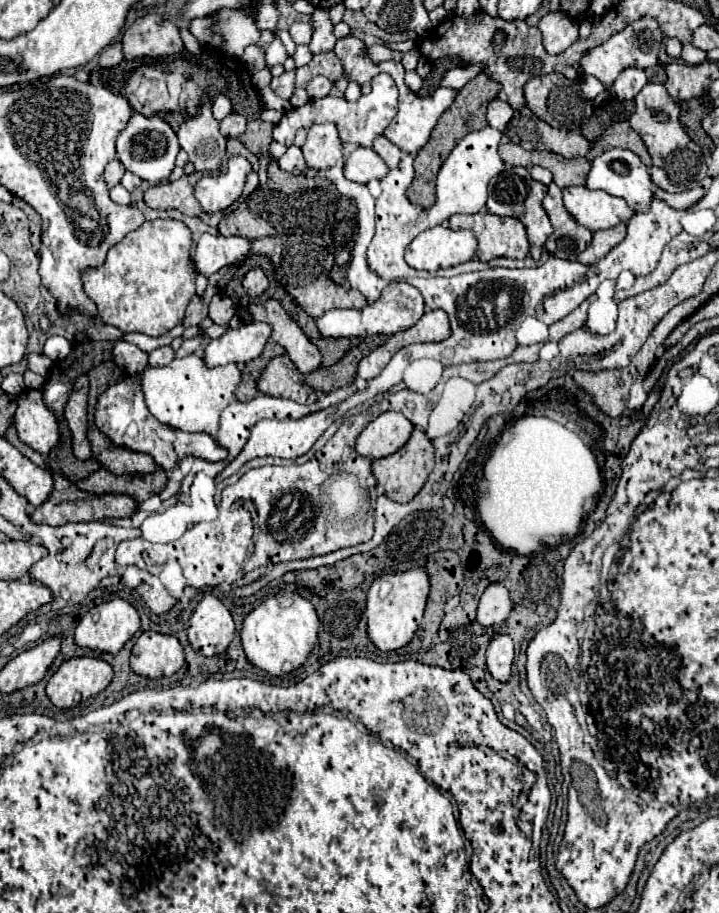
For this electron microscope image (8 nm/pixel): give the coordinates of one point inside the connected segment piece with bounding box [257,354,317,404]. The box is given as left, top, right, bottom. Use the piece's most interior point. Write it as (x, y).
(280, 378)

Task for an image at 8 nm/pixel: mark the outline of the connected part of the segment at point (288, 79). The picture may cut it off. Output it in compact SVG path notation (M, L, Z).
M291 70L291 72L283 72L281 76L277 76L277 78L273 78L271 80L271 88L273 88L273 92L277 94L277 96L281 96L281 98L289 98L291 96L291 92L293 92L293 88L295 88L295 70Z

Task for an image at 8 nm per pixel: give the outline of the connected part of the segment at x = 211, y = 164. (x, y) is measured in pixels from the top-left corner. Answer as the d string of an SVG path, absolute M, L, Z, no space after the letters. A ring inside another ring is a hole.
M203 100L197 116L189 116L177 130L181 148L189 154L195 170L215 170L225 154L225 136L213 118L211 102Z

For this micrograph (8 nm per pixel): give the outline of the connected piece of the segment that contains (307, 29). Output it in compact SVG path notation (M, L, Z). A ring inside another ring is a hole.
M297 22L289 30L295 44L309 44L313 36L313 24L311 22Z

